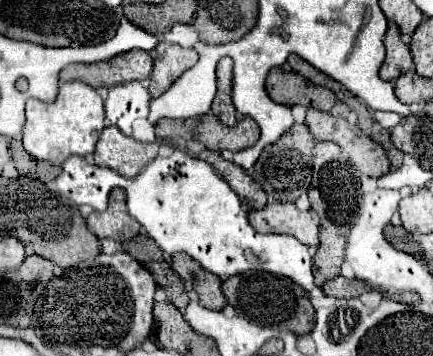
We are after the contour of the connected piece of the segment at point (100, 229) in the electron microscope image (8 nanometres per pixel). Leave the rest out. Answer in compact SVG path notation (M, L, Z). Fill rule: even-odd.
M119 187L109 193L109 207L105 211L93 211L87 217L87 225L97 237L111 237L121 243L133 239L141 229L141 225L127 213L125 193Z

